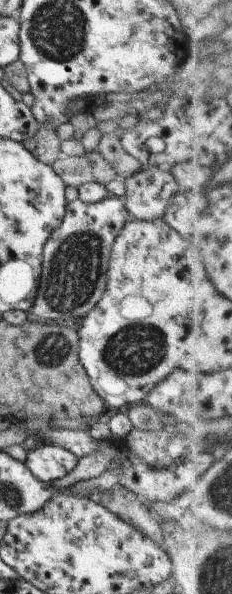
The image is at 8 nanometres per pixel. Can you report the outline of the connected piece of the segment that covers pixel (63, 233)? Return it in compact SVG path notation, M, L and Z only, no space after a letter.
M108 195L100 202L89 205L79 198L67 203L63 221L53 230L42 251L42 272L39 277L38 294L29 311L29 318L51 319L51 321L84 318L105 293L111 248L129 219L124 197L121 196Z

